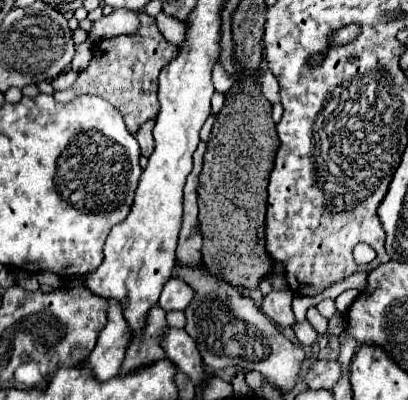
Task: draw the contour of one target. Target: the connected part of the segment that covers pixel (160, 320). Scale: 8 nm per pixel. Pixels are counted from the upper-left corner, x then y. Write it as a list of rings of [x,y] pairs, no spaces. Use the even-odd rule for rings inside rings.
[[[153,305],[153,309],[147,315],[147,323],[143,331],[135,333],[135,337],[129,343],[125,361],[121,365],[121,373],[129,373],[137,367],[163,359],[165,353],[161,347],[161,337],[167,329],[169,329],[169,323],[165,319],[165,311],[159,305]]]

